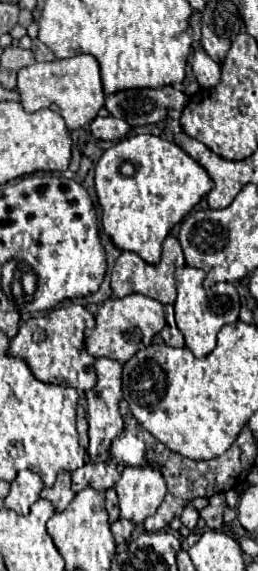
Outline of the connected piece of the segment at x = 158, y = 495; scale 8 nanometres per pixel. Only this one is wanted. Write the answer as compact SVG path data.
M126 467L114 489L118 493L120 519L132 523L142 523L146 517L156 513L166 495L164 477L152 467Z

